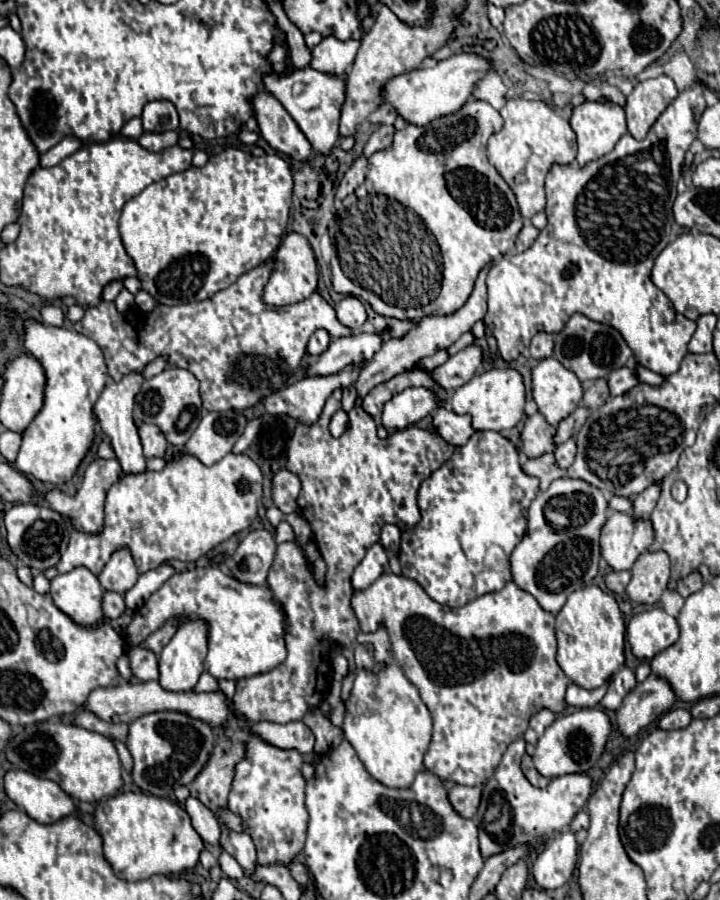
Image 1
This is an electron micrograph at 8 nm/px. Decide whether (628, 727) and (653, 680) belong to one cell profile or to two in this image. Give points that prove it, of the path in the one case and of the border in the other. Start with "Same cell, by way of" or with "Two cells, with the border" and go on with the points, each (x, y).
Same cell, by way of (641, 714), (661, 694)

